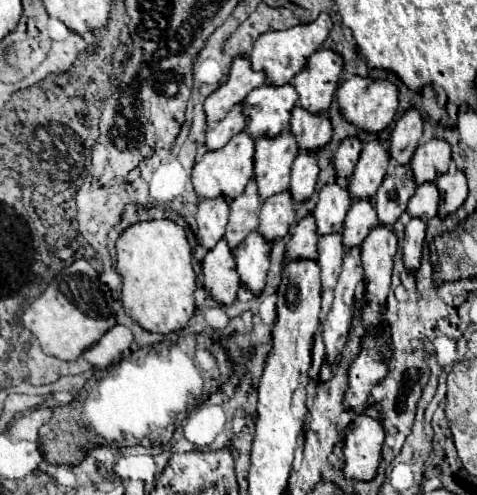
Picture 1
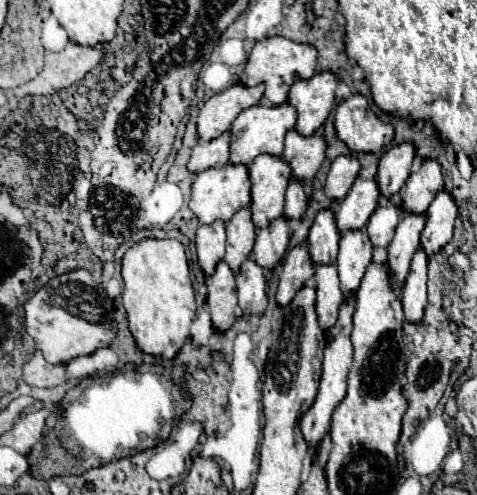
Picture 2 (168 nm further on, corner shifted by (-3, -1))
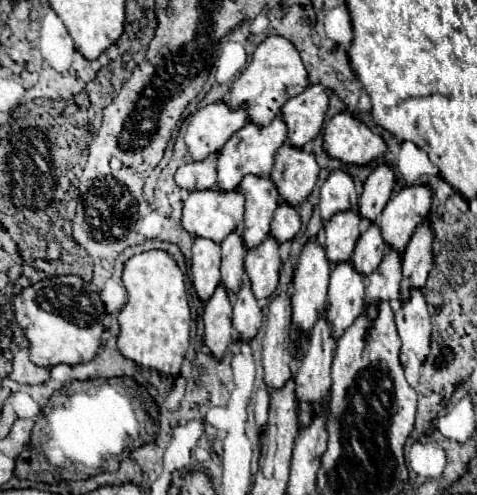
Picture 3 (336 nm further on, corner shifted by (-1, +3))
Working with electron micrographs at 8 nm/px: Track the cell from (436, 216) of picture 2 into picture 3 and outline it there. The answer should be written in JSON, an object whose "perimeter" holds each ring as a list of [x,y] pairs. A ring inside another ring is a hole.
{"perimeter":[[[429,220],[417,226],[405,254],[403,254],[403,280],[401,300],[409,298],[409,290],[423,288],[429,268],[433,268],[433,226]]]}

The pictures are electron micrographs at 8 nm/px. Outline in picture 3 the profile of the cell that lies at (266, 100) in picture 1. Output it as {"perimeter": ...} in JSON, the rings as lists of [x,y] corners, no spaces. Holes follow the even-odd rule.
{"perimeter":[[[275,116],[271,124],[267,126],[259,126],[253,124],[251,120],[245,124],[245,128],[237,130],[225,144],[225,148],[221,148],[219,152],[219,160],[217,160],[217,188],[221,190],[233,190],[237,188],[237,184],[241,182],[241,178],[245,174],[257,174],[257,176],[269,176],[271,168],[273,168],[273,158],[277,148],[285,142],[287,138],[287,128],[285,128],[285,120],[283,116]]]}

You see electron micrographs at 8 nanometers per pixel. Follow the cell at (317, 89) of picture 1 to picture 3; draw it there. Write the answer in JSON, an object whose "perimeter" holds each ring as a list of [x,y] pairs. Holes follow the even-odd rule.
{"perimeter":[[[309,84],[301,94],[283,104],[281,114],[289,128],[289,142],[293,146],[301,148],[319,134],[327,106],[329,90],[323,84]]]}

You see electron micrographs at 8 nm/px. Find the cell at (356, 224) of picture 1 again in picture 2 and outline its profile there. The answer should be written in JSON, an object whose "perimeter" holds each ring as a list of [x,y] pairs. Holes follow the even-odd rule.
{"perimeter":[[[365,230],[359,232],[345,232],[339,242],[339,256],[337,256],[337,274],[341,280],[341,292],[347,300],[353,296],[361,284],[361,278],[371,264],[373,248],[371,240],[367,240]]]}

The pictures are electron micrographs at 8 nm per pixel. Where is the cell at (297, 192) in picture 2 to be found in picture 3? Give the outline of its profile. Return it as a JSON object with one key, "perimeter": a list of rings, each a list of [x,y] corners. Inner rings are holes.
{"perimeter":[[[279,204],[275,210],[275,218],[271,224],[273,238],[281,244],[289,238],[295,238],[295,234],[301,228],[301,218],[295,208],[289,208],[289,204]]]}

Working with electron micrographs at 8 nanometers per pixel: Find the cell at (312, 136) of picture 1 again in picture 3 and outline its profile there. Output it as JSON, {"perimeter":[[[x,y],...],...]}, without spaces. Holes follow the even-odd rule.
{"perimeter":[[[285,142],[275,156],[271,180],[277,184],[281,198],[293,206],[303,204],[315,188],[319,164],[313,152]]]}

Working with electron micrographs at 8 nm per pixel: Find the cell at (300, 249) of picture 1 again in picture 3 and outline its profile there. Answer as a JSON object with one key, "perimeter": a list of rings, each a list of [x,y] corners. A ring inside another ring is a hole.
{"perimeter":[[[275,296],[269,304],[267,330],[263,340],[263,368],[267,388],[281,388],[291,378],[289,344],[291,326],[291,296]]]}

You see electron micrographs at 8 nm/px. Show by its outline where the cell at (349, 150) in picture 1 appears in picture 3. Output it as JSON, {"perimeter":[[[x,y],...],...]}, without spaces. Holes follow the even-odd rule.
{"perimeter":[[[337,168],[329,174],[329,178],[321,186],[321,216],[323,220],[329,220],[333,214],[341,210],[349,210],[357,206],[357,192],[353,186],[353,178],[349,172]]]}

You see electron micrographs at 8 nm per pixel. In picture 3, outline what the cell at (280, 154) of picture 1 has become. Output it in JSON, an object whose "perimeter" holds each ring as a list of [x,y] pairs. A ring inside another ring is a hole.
{"perimeter":[[[245,176],[241,180],[241,190],[245,192],[245,228],[241,232],[245,246],[253,248],[263,242],[269,234],[275,208],[279,204],[277,188],[267,176]]]}

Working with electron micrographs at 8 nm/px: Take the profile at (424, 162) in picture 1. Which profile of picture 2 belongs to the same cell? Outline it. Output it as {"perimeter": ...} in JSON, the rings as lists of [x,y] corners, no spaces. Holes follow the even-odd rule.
{"perimeter":[[[423,160],[421,168],[403,186],[399,206],[405,214],[425,214],[439,190],[443,190],[439,162]]]}

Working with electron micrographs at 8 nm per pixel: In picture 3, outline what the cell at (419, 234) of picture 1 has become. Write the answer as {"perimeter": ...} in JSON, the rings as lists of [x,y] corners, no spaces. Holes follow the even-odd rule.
{"perimeter":[[[413,288],[413,292],[409,292],[409,300],[401,302],[395,310],[395,324],[403,342],[401,362],[405,364],[409,358],[425,360],[429,352],[431,320],[425,296],[419,288]]]}

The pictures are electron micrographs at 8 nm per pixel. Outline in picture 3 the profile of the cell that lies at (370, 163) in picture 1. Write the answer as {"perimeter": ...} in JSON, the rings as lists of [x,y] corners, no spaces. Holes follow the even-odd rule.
{"perimeter":[[[349,208],[345,212],[337,212],[325,224],[325,248],[327,258],[335,264],[341,260],[349,260],[357,238],[361,234],[361,214],[357,208]]]}

